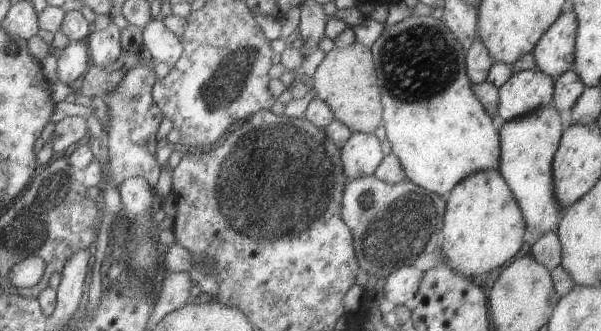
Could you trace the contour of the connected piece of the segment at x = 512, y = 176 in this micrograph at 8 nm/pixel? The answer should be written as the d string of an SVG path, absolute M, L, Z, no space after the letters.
M570 68L554 79L551 105L497 124L500 148L497 170L516 200L526 228L541 235L545 231L554 230L562 215L553 194L551 178L551 161L563 132L559 112L570 109L584 88L576 72Z

